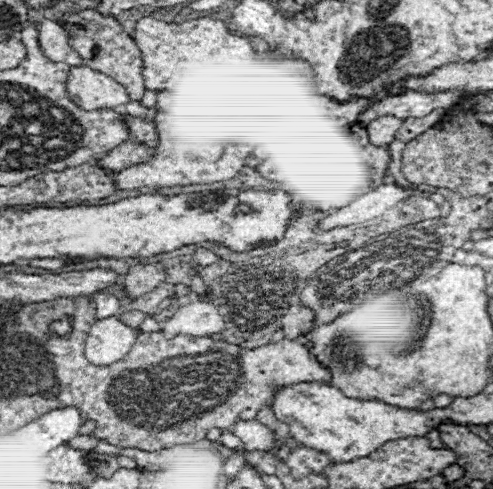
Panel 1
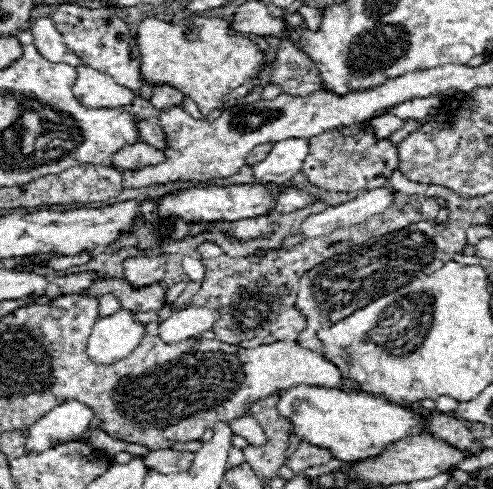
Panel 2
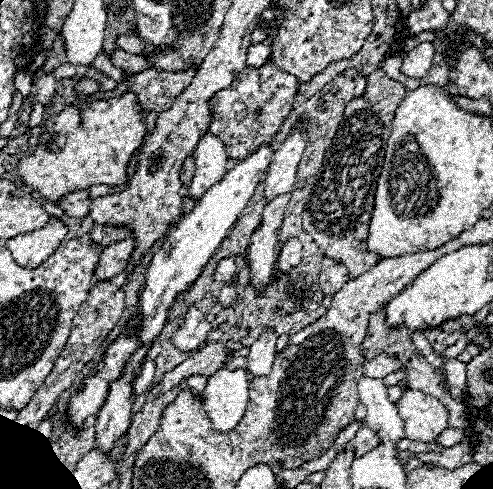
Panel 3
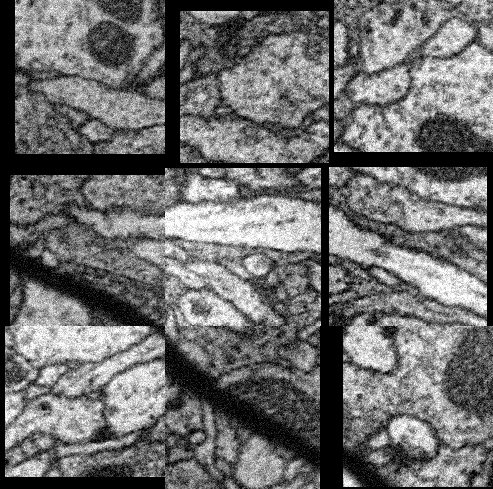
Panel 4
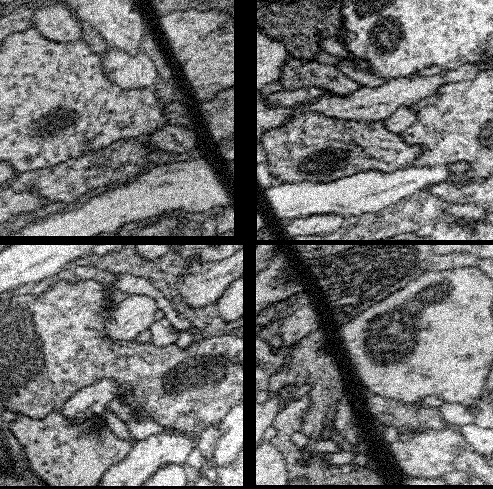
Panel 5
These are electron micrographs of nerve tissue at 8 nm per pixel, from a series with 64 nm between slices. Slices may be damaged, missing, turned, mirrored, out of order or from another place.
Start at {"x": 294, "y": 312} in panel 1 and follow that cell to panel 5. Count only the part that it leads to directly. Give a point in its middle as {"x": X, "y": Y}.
{"x": 298, "y": 326}

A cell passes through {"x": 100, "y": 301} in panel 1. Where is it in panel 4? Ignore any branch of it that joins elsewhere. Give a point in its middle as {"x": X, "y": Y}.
{"x": 362, "y": 323}

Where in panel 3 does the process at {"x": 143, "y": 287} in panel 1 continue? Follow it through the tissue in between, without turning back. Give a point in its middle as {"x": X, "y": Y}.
{"x": 192, "y": 335}

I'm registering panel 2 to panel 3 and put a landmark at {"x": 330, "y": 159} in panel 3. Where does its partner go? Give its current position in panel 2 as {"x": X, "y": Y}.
{"x": 366, "y": 248}

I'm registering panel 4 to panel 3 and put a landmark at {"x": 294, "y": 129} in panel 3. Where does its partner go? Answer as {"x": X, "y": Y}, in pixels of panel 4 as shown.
{"x": 124, "y": 233}

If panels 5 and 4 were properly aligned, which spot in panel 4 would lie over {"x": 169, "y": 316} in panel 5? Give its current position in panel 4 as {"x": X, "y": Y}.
{"x": 303, "y": 341}

